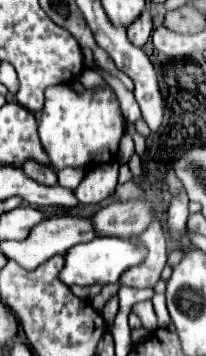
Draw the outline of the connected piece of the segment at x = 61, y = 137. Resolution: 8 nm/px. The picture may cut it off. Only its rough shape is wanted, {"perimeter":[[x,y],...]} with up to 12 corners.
{"perimeter":[[46,90],[38,134],[50,166],[116,158],[110,90]]}

